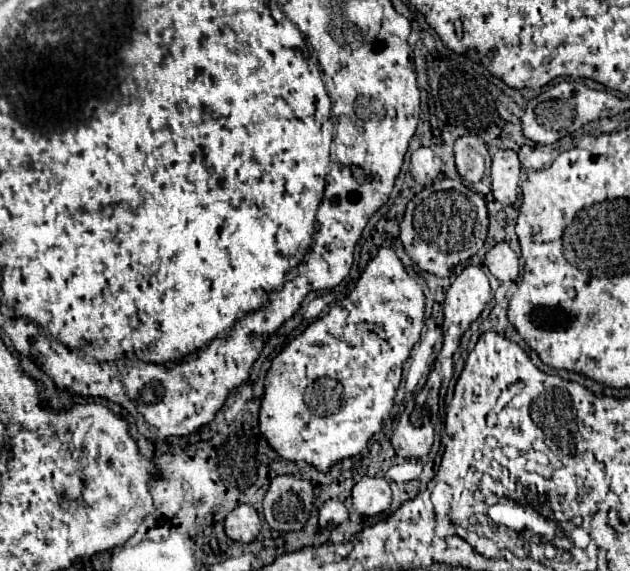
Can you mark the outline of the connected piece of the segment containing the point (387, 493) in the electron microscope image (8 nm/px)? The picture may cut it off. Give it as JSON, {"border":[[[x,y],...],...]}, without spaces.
{"border":[[[361,478],[353,486],[353,508],[361,516],[377,516],[391,506],[391,488],[385,478]]]}

